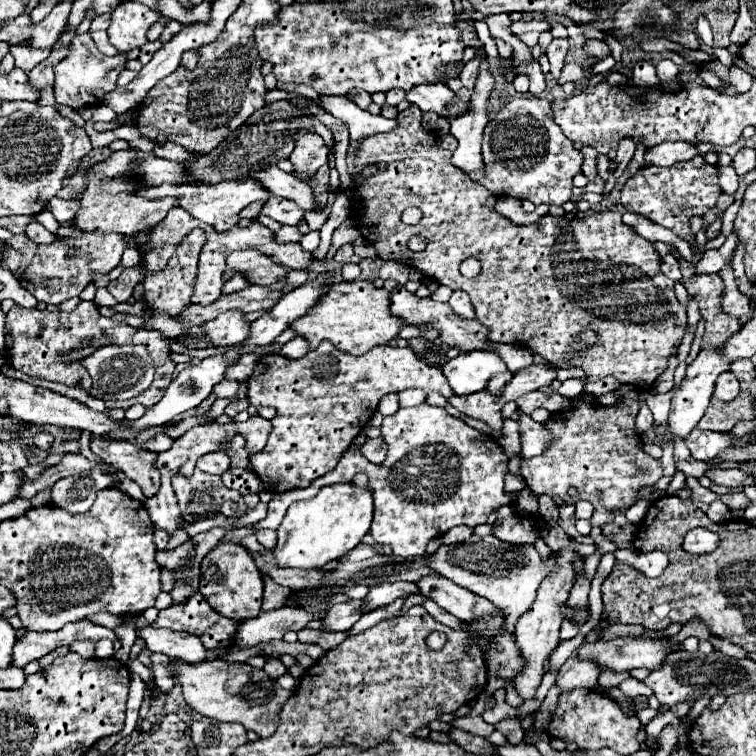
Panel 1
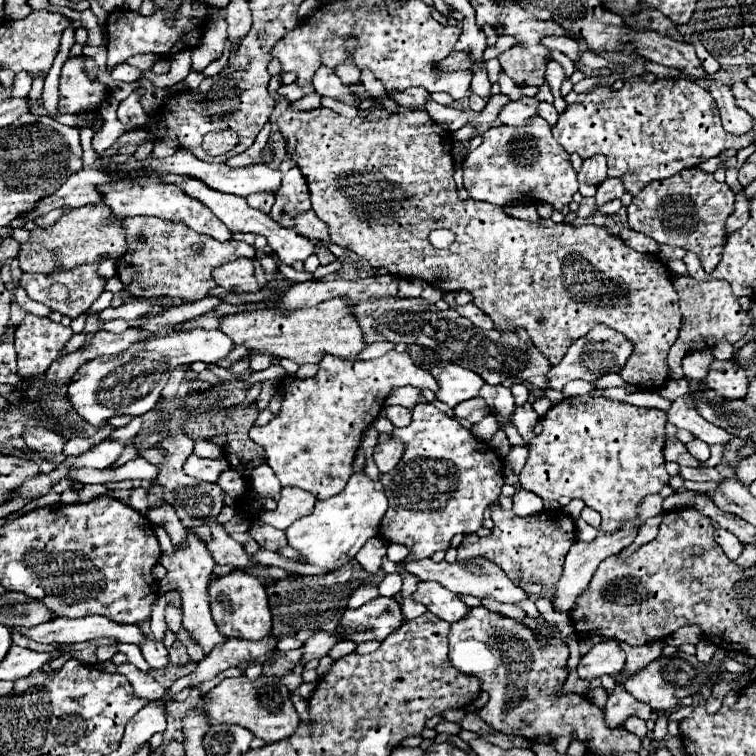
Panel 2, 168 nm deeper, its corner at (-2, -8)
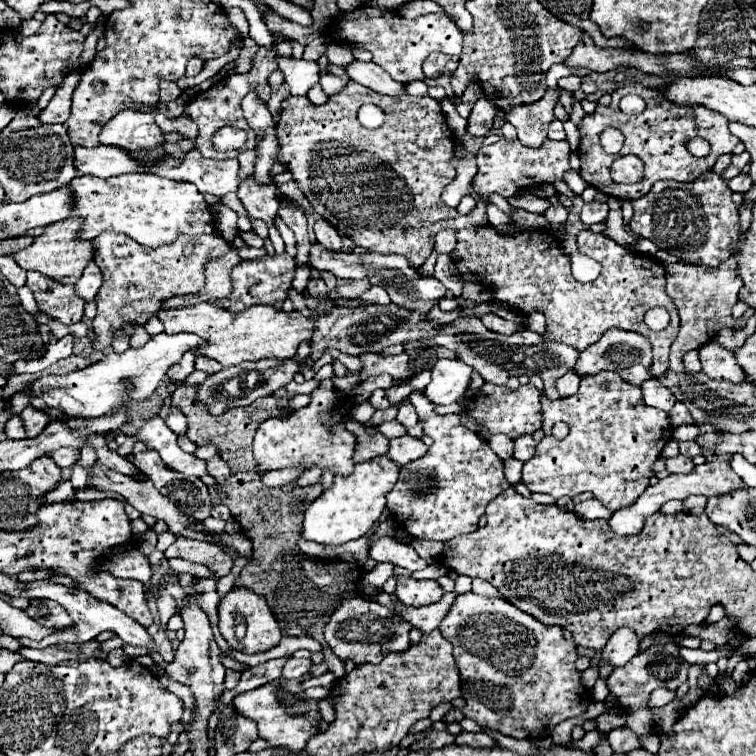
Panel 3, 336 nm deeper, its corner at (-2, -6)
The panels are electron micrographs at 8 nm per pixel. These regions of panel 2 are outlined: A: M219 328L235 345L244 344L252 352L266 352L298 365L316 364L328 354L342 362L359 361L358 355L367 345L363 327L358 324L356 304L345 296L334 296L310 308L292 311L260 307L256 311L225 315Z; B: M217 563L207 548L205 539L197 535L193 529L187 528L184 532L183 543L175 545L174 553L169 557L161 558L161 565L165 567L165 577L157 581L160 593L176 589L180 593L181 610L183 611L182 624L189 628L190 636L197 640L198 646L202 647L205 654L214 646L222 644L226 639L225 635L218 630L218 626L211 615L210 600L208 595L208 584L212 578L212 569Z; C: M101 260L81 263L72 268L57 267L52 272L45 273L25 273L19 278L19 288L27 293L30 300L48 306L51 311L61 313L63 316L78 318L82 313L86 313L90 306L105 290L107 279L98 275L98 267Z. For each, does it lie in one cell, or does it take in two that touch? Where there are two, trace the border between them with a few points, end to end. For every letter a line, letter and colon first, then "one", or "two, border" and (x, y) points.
A: one
B: one
C: one

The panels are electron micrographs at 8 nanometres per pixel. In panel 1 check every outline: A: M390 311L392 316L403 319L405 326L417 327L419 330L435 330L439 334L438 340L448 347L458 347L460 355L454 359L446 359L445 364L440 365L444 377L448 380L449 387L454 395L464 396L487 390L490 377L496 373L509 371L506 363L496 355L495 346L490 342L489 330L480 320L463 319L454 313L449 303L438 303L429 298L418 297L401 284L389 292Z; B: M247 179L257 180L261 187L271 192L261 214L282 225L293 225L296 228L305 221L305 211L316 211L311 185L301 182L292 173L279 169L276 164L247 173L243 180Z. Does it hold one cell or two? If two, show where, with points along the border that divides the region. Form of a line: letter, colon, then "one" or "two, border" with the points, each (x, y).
A: two, border (494, 352), (489, 350), (472, 350), (461, 354)
B: two, border (271, 196), (277, 195), (291, 199), (304, 211)

